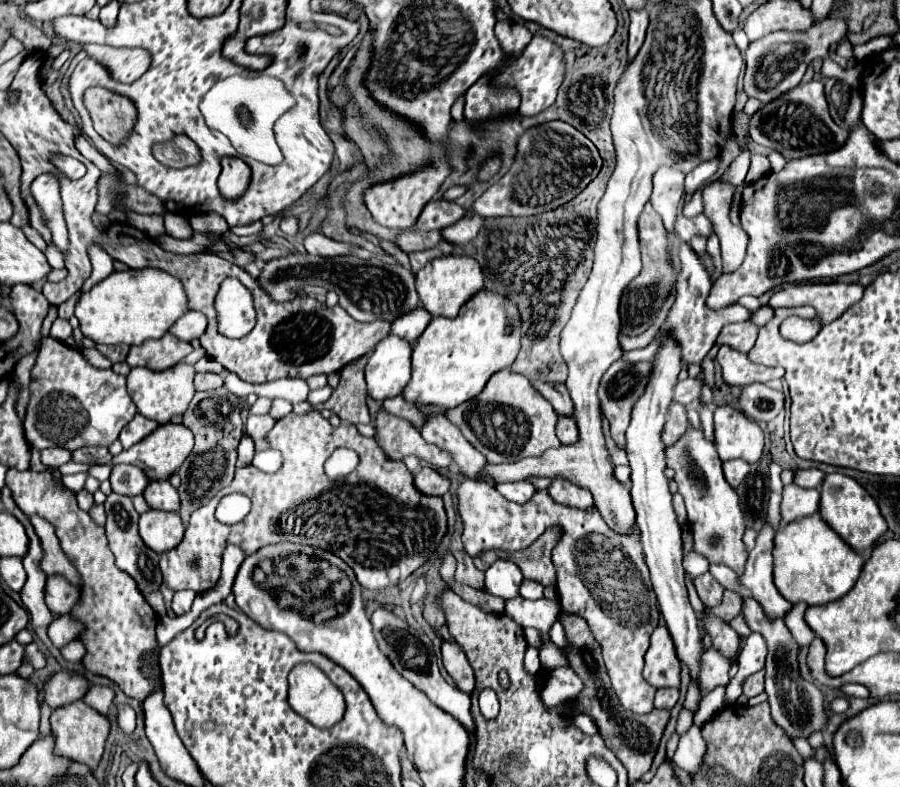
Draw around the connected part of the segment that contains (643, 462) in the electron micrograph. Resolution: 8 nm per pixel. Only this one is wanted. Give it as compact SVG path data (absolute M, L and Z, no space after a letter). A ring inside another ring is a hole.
M661 338L661 350L653 360L653 372L651 380L647 384L647 390L643 398L633 408L631 424L627 428L627 458L631 466L631 498L637 512L637 526L641 530L641 546L645 554L645 562L651 570L651 582L659 600L661 614L667 622L667 630L673 638L677 658L689 668L691 680L699 686L699 668L701 668L701 630L697 624L697 614L693 612L687 588L685 588L685 570L681 566L683 558L683 544L681 544L681 526L677 524L675 510L671 506L671 492L669 492L669 480L665 478L665 444L661 440L661 430L665 424L667 408L671 404L671 392L677 384L677 376L681 370L681 350L671 338Z

